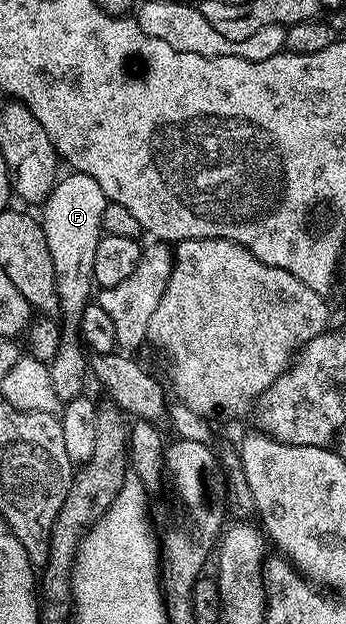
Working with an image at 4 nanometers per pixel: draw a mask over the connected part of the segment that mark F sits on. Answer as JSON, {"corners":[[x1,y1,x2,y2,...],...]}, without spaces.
{"corners":[[74,171,68,174,68,177,63,175,56,180,53,191,43,202,41,224,45,231,45,243,49,243,49,256,53,259,53,271,57,279,58,312,63,313,65,320,77,323,96,288,93,259,97,259,97,243,104,236,101,215,105,215,105,207,109,202,101,187,97,187,89,175]]}

